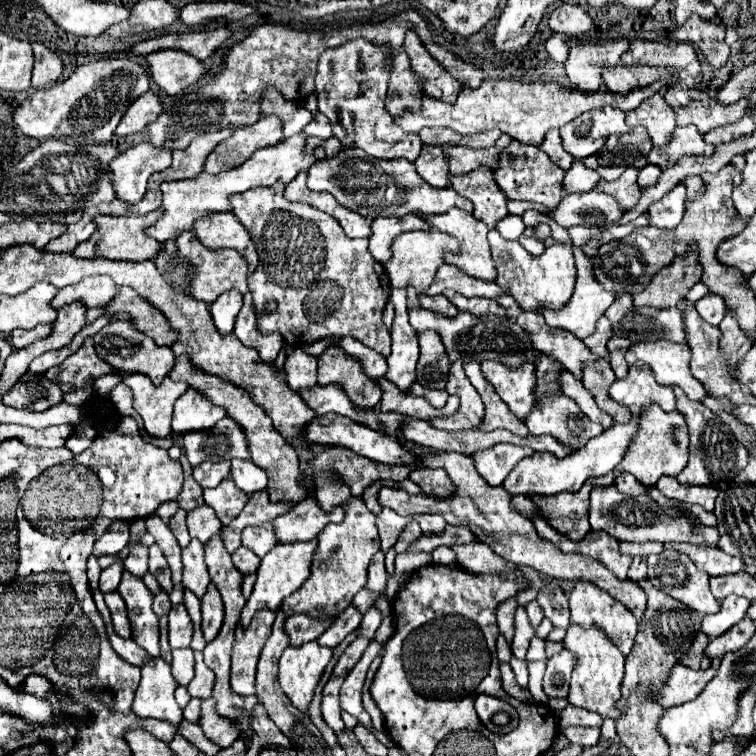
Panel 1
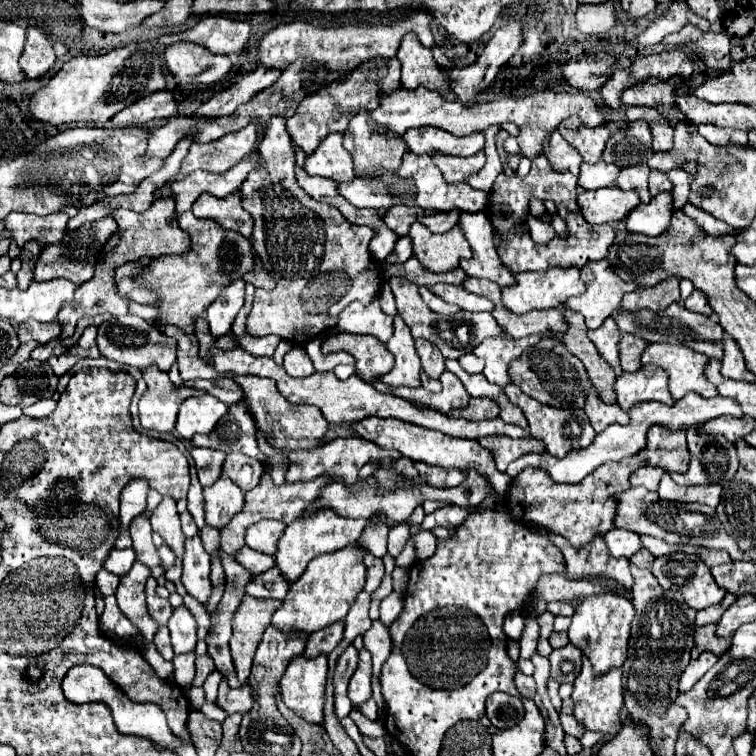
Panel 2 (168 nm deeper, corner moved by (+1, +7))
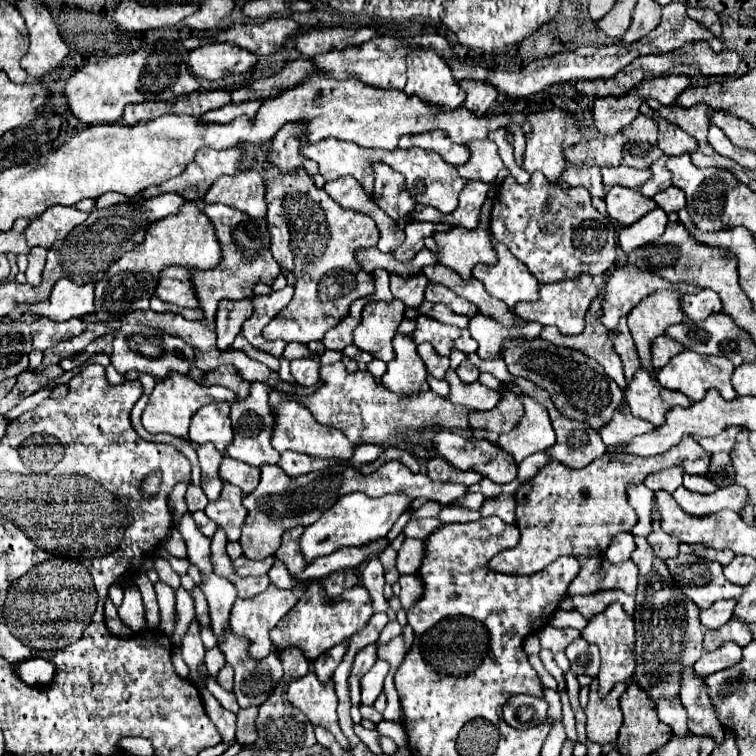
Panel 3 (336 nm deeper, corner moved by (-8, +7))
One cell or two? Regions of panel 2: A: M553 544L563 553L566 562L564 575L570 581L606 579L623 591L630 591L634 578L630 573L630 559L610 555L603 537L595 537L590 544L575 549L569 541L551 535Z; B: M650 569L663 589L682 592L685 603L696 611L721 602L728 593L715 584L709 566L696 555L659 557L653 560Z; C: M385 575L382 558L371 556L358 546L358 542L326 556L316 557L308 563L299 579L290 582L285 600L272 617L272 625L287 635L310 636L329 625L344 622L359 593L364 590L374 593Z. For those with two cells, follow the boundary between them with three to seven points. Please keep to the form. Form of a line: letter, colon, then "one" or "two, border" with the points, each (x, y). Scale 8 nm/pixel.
A: one
B: one
C: two, border (366, 552), (362, 559), (362, 564), (365, 567), (364, 589)

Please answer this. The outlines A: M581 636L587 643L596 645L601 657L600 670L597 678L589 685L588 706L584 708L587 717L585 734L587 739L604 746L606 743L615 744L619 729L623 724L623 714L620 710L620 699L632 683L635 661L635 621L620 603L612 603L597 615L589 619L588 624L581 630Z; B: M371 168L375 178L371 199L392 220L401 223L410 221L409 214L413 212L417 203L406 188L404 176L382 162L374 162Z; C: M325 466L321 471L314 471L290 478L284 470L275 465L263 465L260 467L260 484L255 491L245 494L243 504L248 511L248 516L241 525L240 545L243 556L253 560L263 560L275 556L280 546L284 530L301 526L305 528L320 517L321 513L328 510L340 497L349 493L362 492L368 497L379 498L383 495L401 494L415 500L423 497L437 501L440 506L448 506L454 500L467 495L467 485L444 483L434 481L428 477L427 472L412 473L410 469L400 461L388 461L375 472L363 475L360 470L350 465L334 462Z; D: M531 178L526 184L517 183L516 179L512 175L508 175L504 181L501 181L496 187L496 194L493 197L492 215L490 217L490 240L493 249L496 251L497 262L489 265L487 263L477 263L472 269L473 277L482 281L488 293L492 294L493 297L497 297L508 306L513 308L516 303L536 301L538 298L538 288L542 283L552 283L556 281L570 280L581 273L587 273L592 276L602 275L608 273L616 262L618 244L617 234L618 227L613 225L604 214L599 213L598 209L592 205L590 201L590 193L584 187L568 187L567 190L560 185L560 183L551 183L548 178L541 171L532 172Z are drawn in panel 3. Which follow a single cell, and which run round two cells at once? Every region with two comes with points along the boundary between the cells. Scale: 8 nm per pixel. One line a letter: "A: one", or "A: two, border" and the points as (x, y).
A: two, border (597, 677), (598, 692), (601, 695), (606, 694), (618, 682), (622, 681), (627, 684)
B: one
C: one
D: two, border (490, 232), (515, 256), (540, 283)

